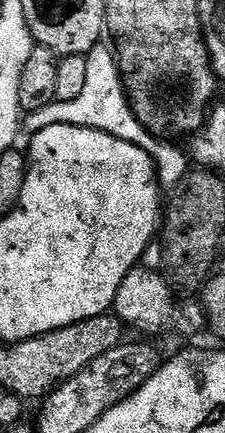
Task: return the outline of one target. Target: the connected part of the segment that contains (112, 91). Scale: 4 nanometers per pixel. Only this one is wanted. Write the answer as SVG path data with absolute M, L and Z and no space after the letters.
M106 44L94 46L90 54L86 55L88 64L87 87L82 89L81 96L68 102L56 101L50 107L49 116L51 122L61 124L73 124L93 128L101 132L109 132L109 136L117 136L119 140L129 140L129 144L137 144L137 148L147 150L149 156L155 161L155 169L159 171L159 184L163 188L174 188L176 184L189 173L189 158L174 146L174 141L160 140L152 136L143 127L141 120L131 107L131 101L127 98L127 89L123 87L123 75L119 73L119 63L114 49L111 50Z

